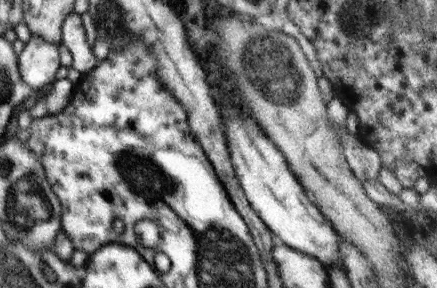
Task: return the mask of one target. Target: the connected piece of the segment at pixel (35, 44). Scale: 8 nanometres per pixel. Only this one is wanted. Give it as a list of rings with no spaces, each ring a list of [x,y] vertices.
[[[31,36],[18,55],[18,68],[21,77],[31,89],[41,89],[56,80],[59,63],[59,46],[57,42],[47,42],[45,38]]]

